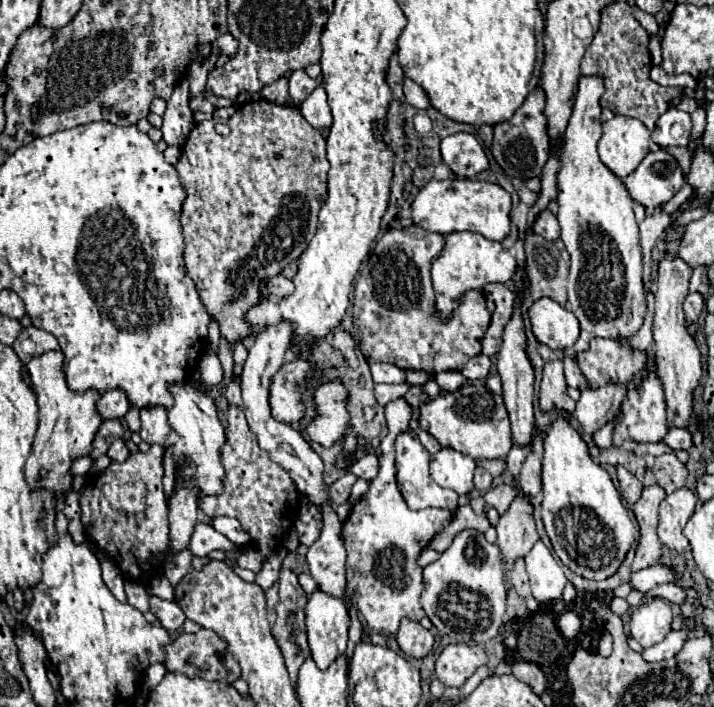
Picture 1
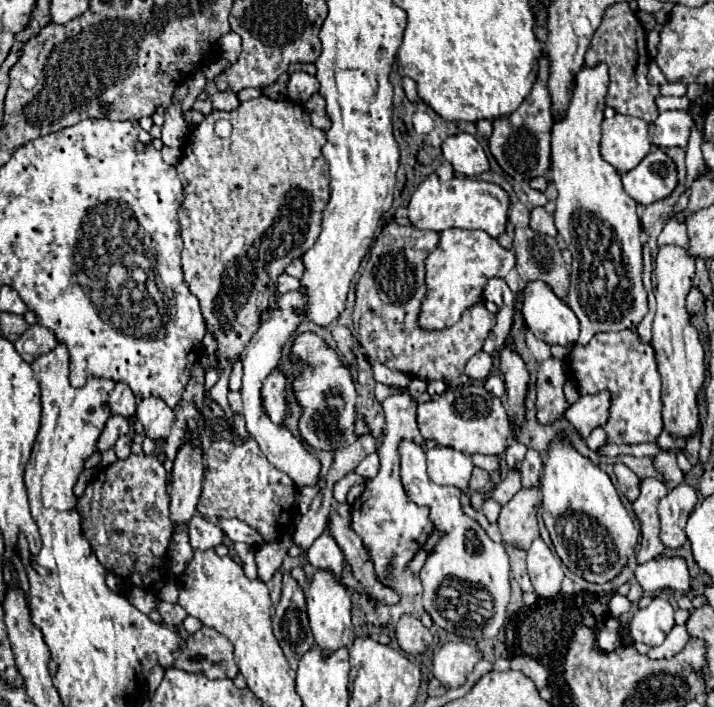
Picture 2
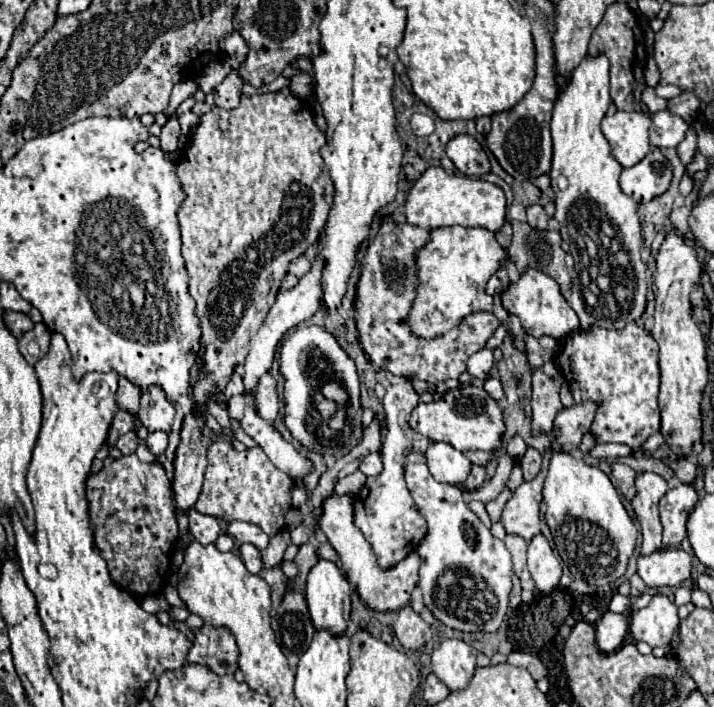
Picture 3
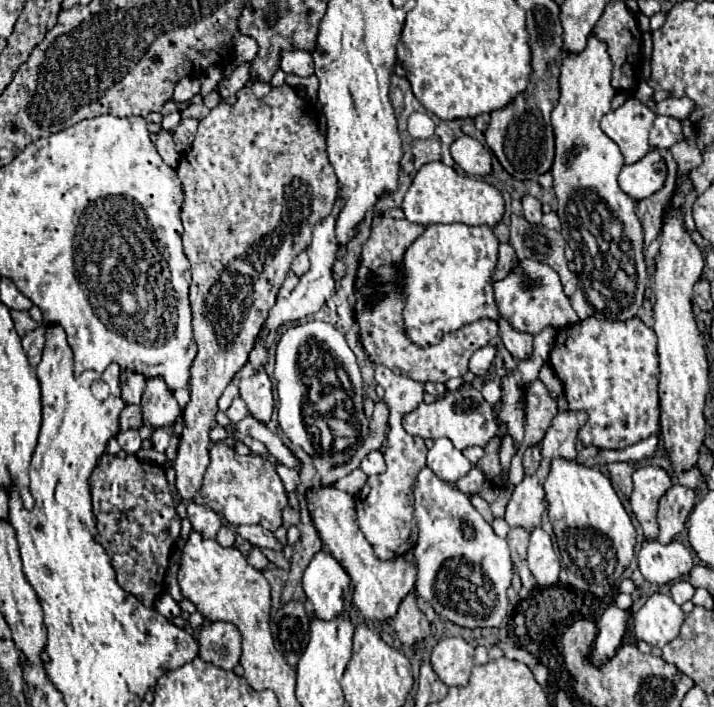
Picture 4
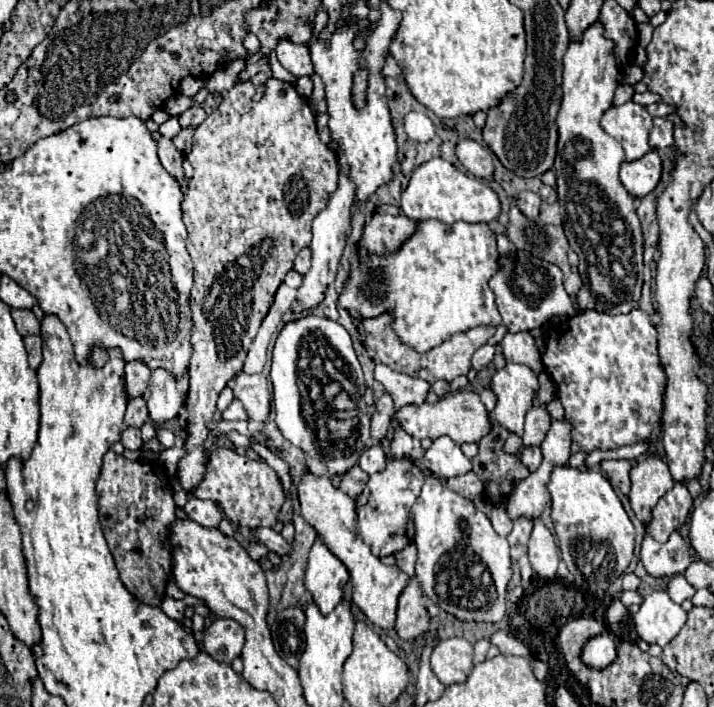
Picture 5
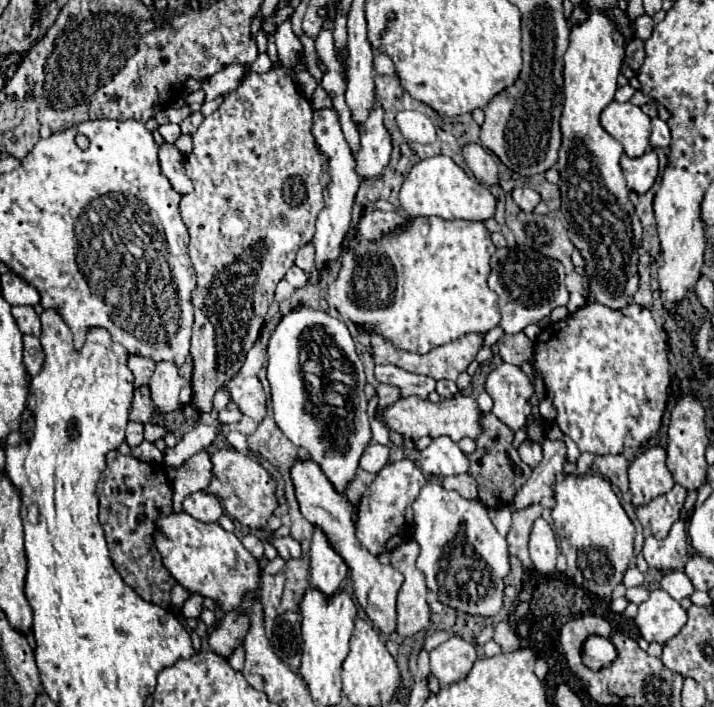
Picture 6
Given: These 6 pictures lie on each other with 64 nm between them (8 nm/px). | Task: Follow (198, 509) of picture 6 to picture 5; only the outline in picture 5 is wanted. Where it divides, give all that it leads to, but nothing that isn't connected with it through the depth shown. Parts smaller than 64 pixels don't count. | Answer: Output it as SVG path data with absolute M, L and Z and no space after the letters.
M196 496L188 498L184 512L188 514L188 518L202 524L204 528L218 528L222 520L222 510L218 508L218 504L214 504L212 500L200 500Z

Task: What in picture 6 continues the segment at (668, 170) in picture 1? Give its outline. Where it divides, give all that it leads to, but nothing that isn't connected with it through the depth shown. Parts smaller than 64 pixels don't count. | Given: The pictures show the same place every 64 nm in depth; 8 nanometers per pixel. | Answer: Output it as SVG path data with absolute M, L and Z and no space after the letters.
M648 150L638 158L630 158L622 154L620 166L624 170L628 188L634 190L636 194L644 194L658 176L658 156L654 154L654 150Z

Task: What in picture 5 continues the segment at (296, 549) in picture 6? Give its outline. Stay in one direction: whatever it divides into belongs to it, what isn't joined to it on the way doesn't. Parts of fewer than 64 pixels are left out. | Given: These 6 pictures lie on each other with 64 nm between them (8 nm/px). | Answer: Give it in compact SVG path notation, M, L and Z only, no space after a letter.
M258 528L256 530L256 538L258 542L262 542L268 550L280 554L280 556L288 556L292 552L292 544L286 542L278 532L274 532L272 528Z

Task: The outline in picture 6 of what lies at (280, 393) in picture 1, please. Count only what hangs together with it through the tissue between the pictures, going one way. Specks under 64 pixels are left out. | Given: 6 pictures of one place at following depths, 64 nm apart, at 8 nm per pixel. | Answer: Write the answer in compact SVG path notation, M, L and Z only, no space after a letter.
M236 374L222 388L230 394L232 402L238 404L242 414L250 416L254 422L264 420L264 416L266 416L266 394L264 394L262 384L256 376L244 378L244 376Z

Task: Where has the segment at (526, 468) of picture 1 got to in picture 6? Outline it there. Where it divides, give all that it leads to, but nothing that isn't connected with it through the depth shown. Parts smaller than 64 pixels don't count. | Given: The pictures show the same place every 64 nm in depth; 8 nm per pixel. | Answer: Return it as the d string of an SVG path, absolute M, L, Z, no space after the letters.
M524 440L524 442L520 444L518 452L520 452L520 458L522 458L530 468L536 468L536 466L540 464L540 460L542 460L542 448L540 448L540 444L534 442L534 440Z

